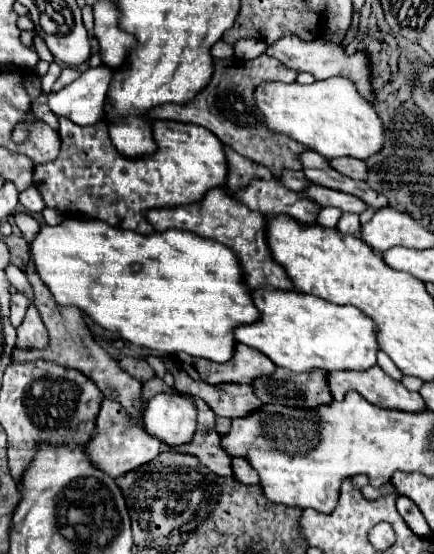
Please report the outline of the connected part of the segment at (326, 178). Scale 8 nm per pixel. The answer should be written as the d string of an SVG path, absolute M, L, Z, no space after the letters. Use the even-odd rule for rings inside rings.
M317 152L301 154L301 164L303 164L305 176L317 186L325 186L325 188L331 188L331 190L353 194L353 196L361 198L371 208L385 208L389 204L383 194L377 194L365 182L357 182L357 180L351 180L351 178L345 178L343 174L333 170L329 160L325 156L317 154Z

